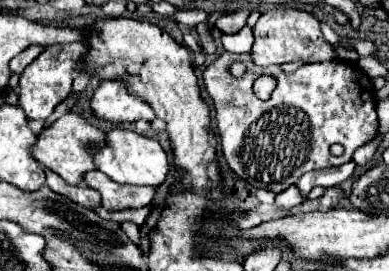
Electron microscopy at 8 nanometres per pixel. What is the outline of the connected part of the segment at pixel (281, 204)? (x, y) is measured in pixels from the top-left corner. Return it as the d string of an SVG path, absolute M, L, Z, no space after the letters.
M292 185L292 187L288 187L288 189L282 191L280 195L276 195L274 205L276 205L278 209L292 209L292 207L300 205L302 201L304 201L302 193L298 191L298 187L296 187L296 185Z

